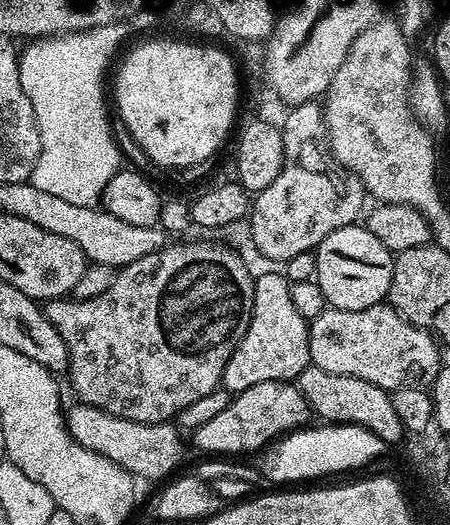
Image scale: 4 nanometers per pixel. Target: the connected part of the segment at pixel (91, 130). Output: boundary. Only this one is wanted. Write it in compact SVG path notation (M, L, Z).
M114 23L112 25L100 25L94 29L83 29L80 33L59 33L52 37L39 37L30 40L26 44L29 46L23 51L20 50L19 53L19 83L23 83L23 91L27 91L27 99L31 99L31 107L35 107L35 119L41 136L41 150L39 151L39 159L35 163L31 184L39 187L39 191L48 191L50 195L59 195L59 199L67 199L67 203L96 206L101 200L107 183L111 183L111 179L123 168L121 149L117 146L116 139L113 138L113 129L109 126L109 113L105 110L105 89L101 86L105 81L105 68L108 67L113 52L120 47L121 40L125 37L123 26L124 24Z

